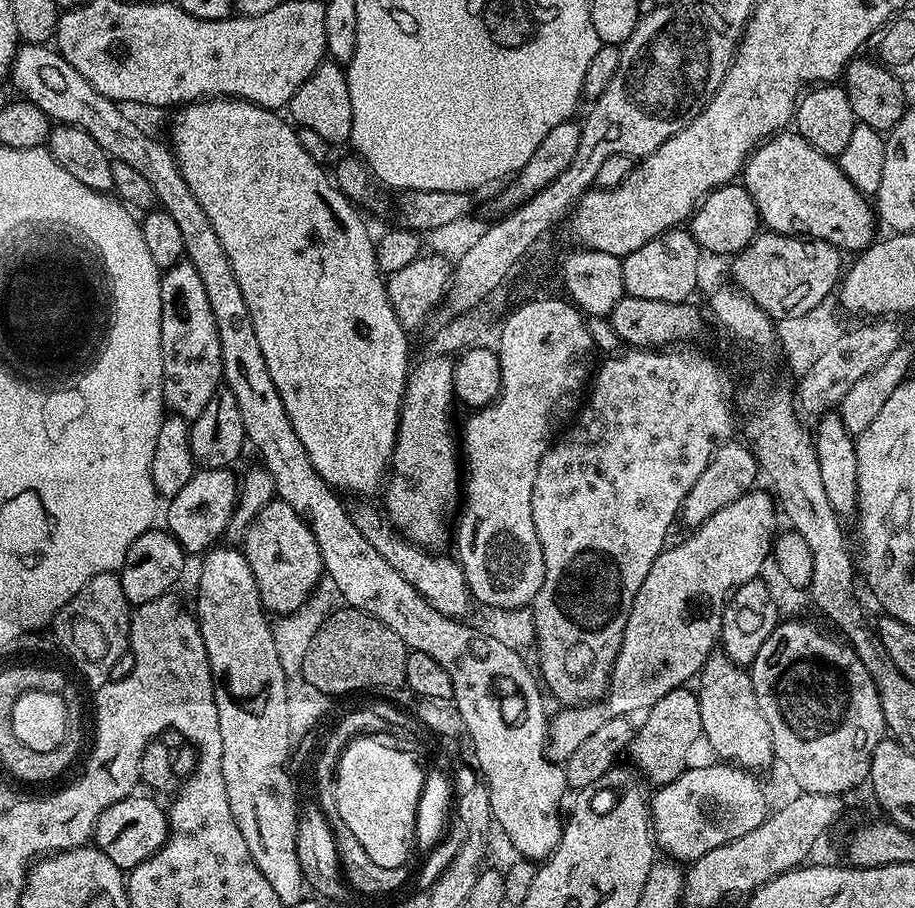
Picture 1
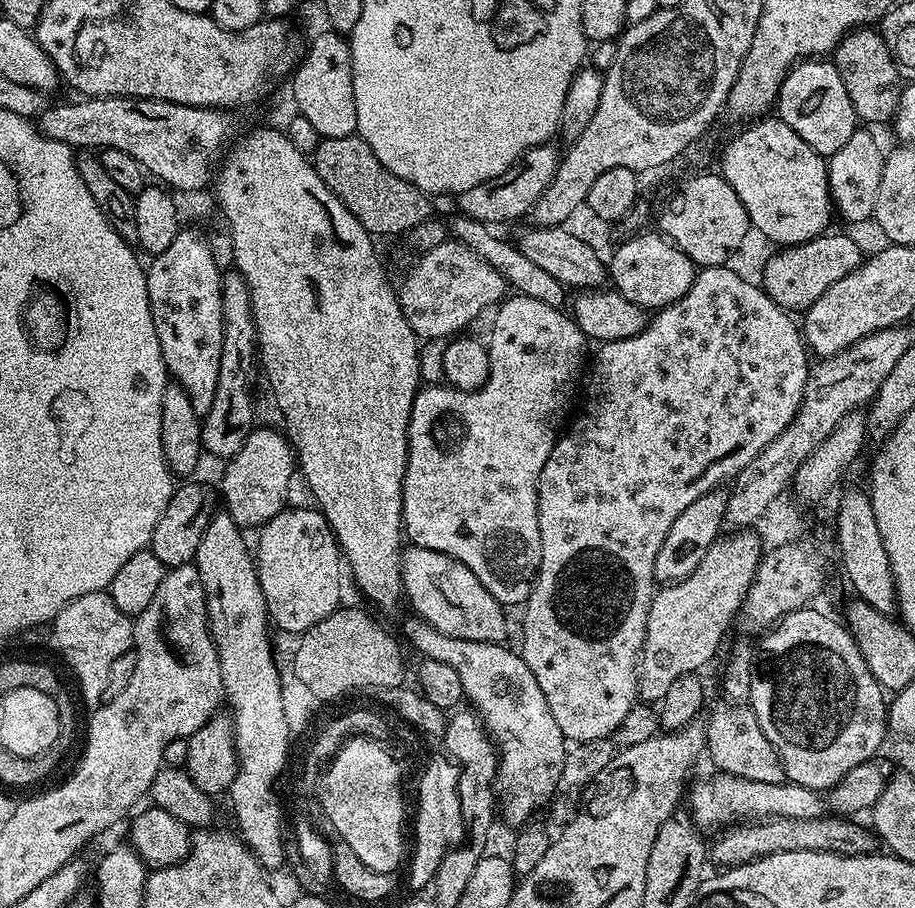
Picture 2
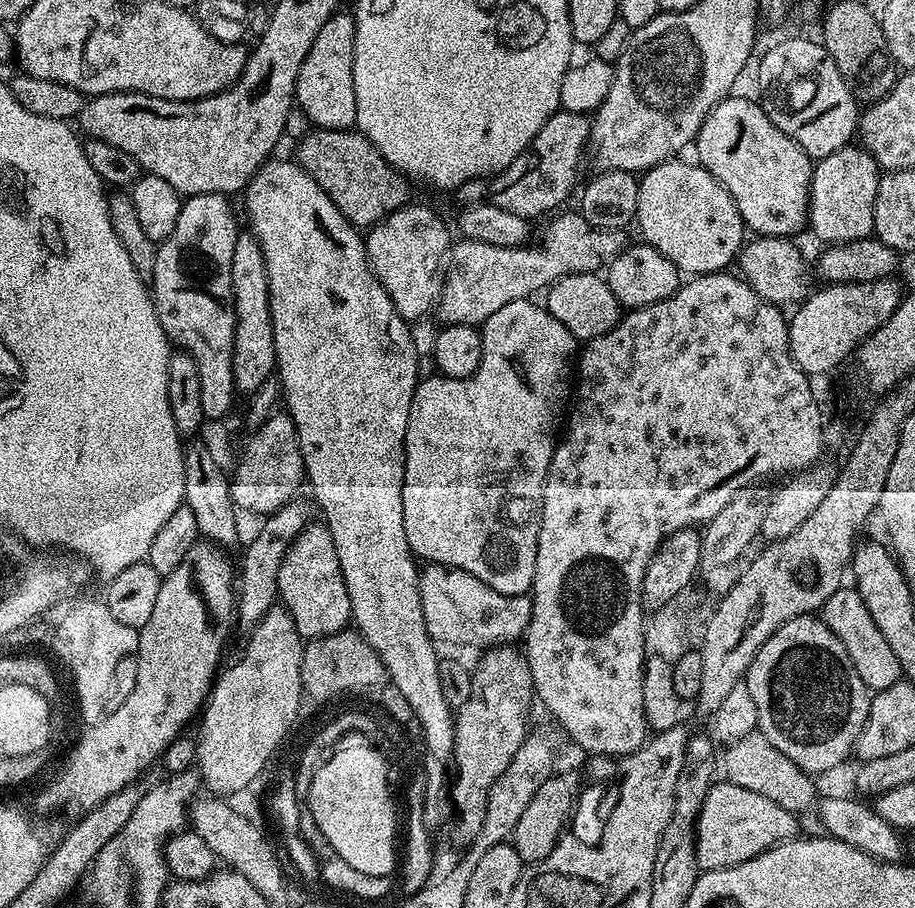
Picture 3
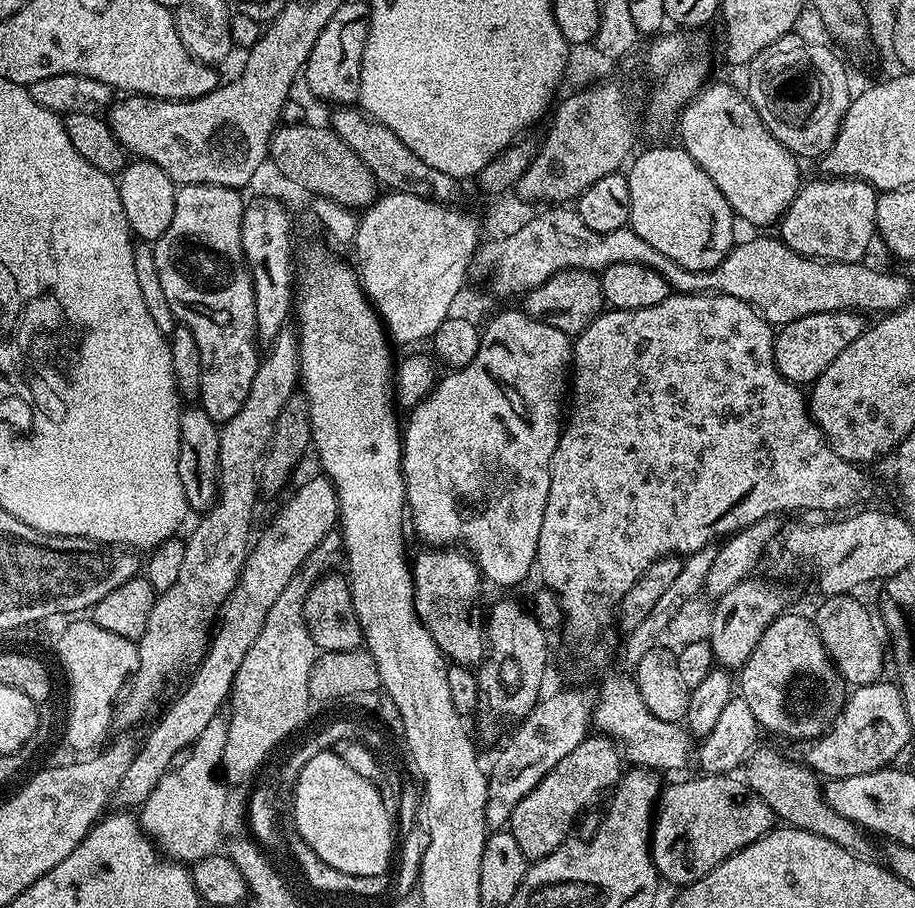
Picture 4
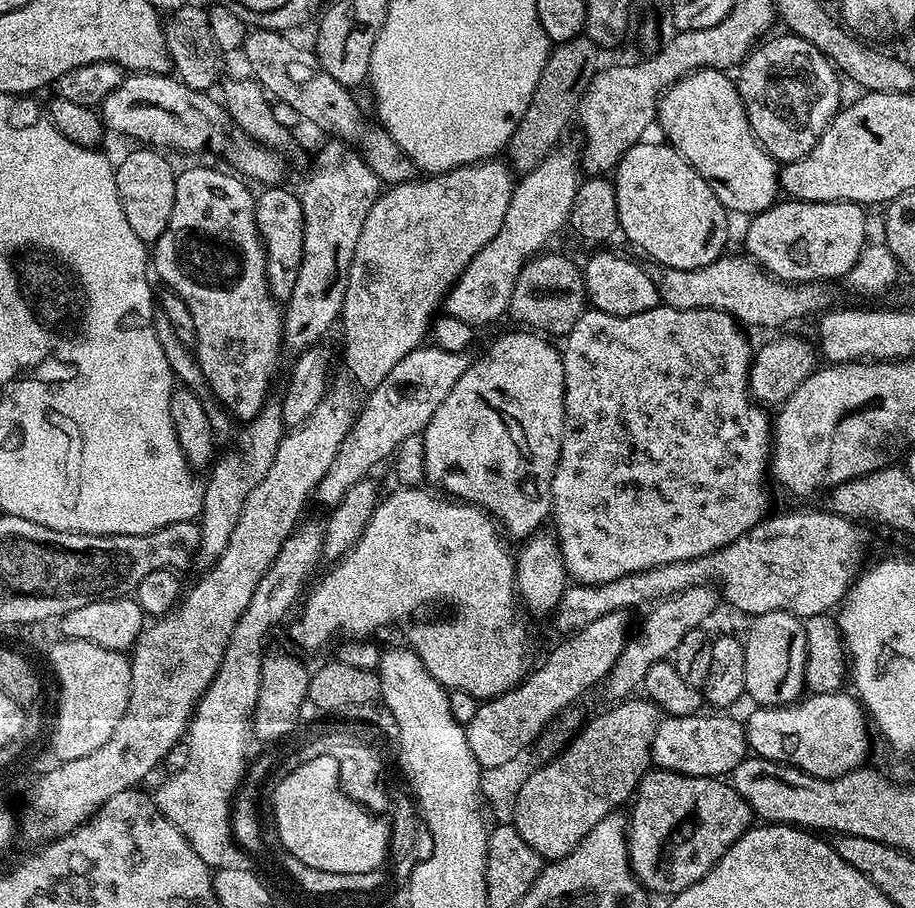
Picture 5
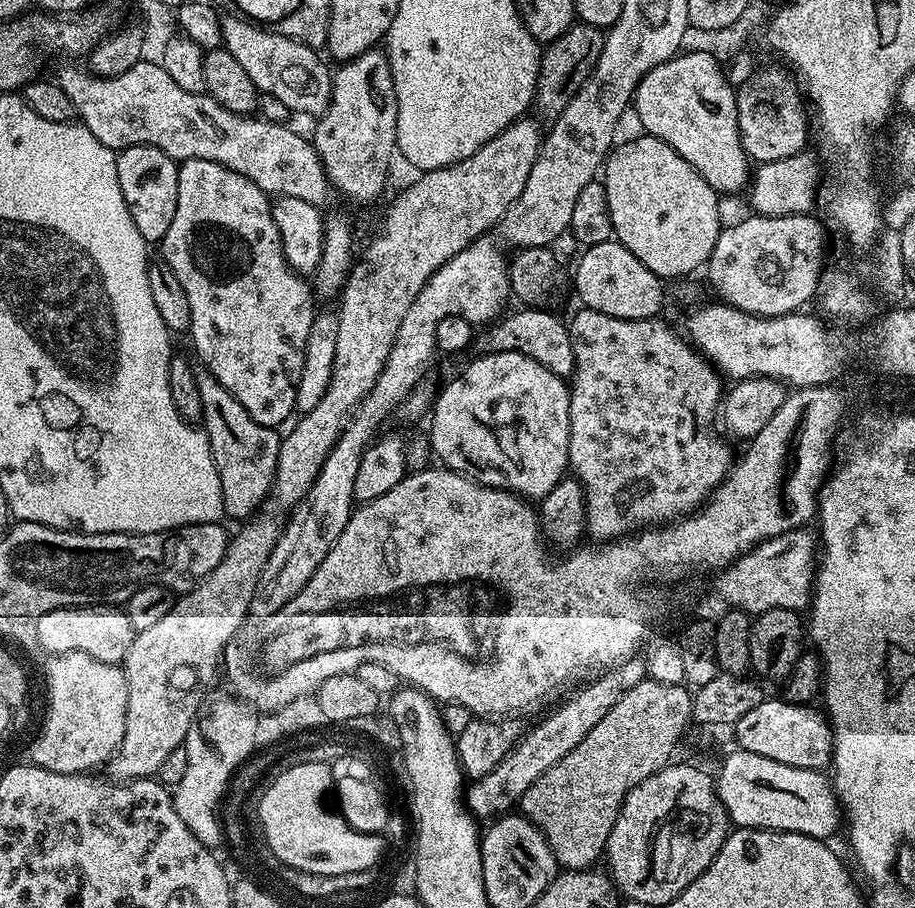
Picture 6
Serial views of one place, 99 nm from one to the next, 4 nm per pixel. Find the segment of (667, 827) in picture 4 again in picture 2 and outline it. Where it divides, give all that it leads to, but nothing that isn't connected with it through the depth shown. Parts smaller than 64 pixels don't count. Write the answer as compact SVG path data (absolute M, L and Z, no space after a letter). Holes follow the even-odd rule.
M825 814L818 818L786 818L778 816L759 822L741 822L733 827L723 829L711 841L710 856L720 866L748 864L761 856L775 852L833 852L843 856L866 856L877 851L878 837L871 827L863 828L852 818L843 818L837 814Z

